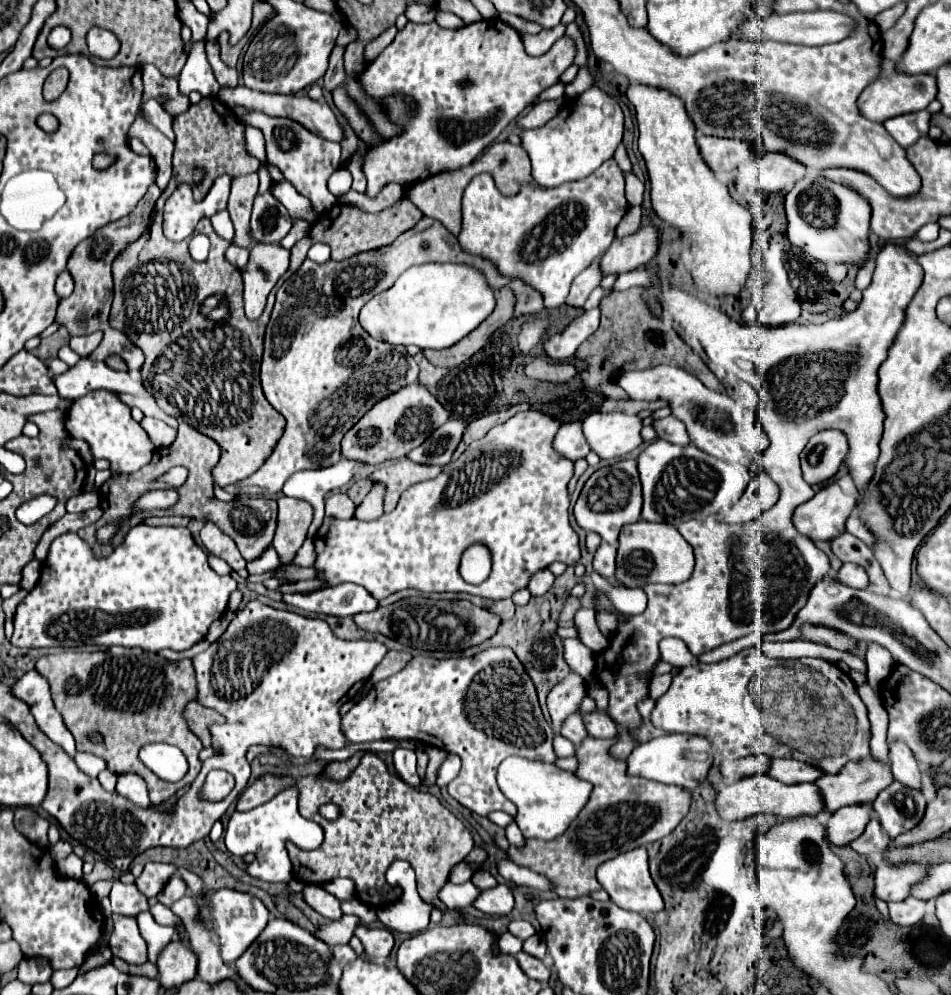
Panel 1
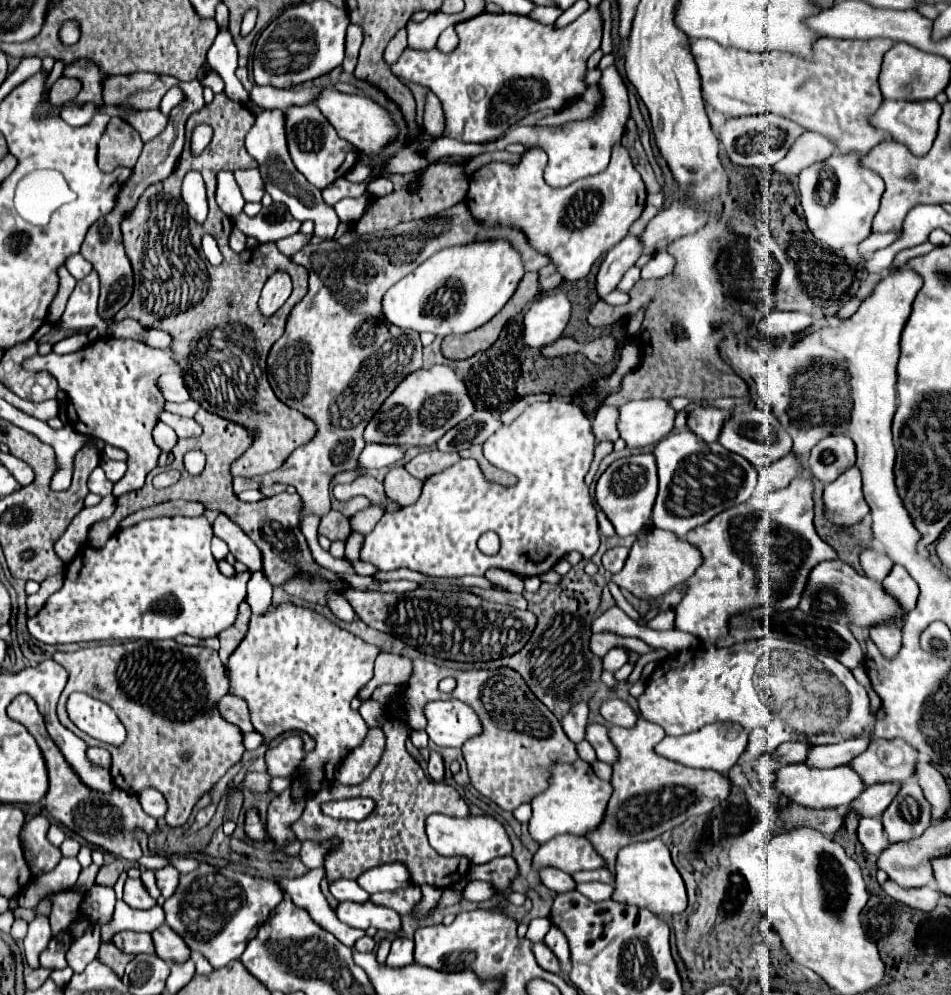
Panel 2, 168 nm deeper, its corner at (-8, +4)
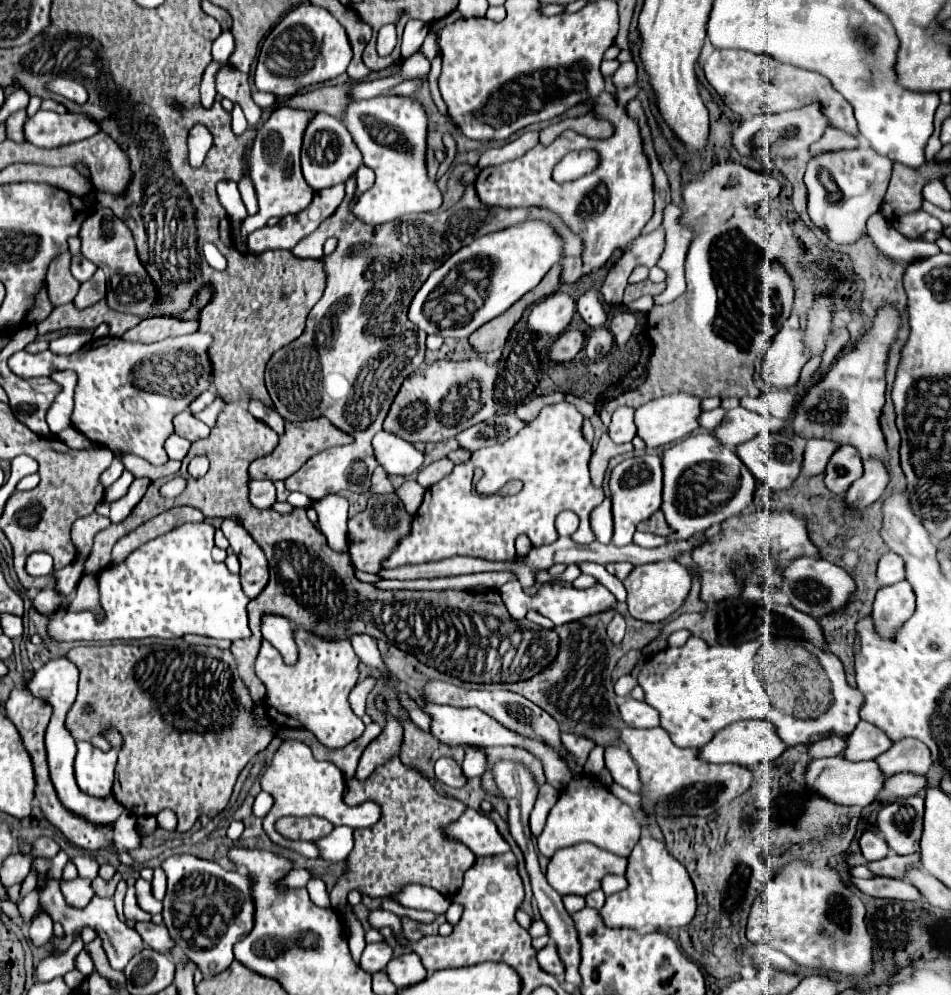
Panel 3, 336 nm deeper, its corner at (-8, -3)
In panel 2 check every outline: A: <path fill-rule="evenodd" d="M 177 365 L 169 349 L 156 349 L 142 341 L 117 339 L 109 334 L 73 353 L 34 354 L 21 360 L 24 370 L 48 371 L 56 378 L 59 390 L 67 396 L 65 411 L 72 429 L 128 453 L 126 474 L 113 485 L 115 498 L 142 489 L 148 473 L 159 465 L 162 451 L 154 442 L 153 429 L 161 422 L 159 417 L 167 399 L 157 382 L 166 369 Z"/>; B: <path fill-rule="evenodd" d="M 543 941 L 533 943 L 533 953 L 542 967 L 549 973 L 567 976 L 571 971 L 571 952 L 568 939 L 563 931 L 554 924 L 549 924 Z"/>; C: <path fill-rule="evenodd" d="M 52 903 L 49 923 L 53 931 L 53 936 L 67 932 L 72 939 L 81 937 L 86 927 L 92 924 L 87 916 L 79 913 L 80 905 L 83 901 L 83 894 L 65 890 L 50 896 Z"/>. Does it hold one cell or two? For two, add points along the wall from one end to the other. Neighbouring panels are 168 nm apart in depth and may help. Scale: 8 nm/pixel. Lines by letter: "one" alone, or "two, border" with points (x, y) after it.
A: one
B: two, border (543, 941), (557, 958), (562, 973)
C: one

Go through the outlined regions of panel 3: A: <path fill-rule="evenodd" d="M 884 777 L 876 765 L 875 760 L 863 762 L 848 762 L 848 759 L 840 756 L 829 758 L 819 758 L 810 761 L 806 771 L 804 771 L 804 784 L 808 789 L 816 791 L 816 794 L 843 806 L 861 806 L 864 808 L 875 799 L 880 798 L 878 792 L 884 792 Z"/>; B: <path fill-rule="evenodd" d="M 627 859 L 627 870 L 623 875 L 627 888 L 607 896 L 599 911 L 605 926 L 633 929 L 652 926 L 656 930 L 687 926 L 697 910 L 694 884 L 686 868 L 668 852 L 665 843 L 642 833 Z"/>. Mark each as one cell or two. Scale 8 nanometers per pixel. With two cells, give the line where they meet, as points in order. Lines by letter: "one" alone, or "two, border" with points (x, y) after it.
A: one
B: one

